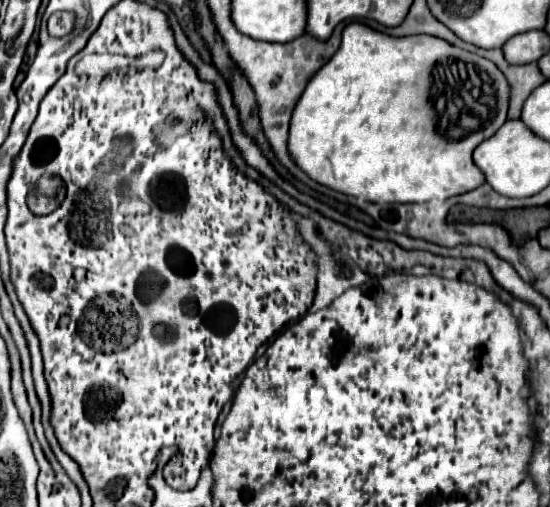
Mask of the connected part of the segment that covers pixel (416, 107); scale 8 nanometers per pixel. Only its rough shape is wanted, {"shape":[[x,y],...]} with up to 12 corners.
{"shape":[[344,28],[292,110],[308,178],[374,204],[484,184],[508,82]]}

